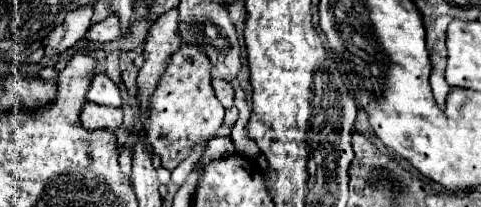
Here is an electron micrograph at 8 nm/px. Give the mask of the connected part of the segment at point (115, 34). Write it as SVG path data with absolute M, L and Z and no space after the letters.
M109 16L99 24L93 24L87 34L87 40L91 42L111 42L111 40L119 40L121 38L121 30L119 30L119 18L117 16Z

